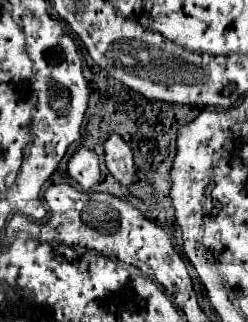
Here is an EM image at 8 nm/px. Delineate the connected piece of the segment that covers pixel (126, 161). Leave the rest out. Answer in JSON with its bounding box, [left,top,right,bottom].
[105,135,135,187]

